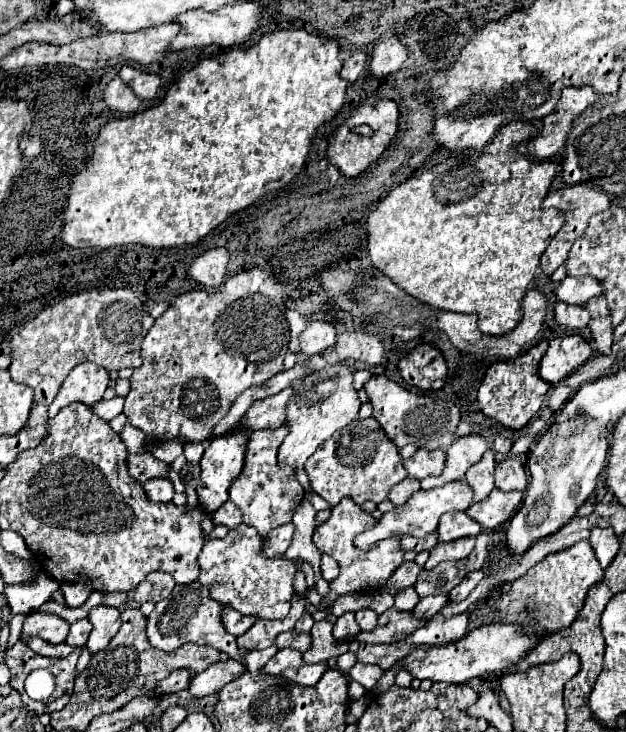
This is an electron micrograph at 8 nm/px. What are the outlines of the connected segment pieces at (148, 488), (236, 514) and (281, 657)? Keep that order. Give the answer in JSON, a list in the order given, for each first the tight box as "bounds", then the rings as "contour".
[{"bounds":[142,478,174,502],"contour":[[[152,478],[142,484],[142,488],[152,502],[170,502],[174,496],[174,486],[168,478]]]},{"bounds":[212,502,242,528],"contour":[[[226,502],[224,506],[220,506],[214,514],[212,514],[214,524],[224,524],[228,528],[236,528],[238,524],[242,524],[242,512],[236,508],[234,502]]]},{"bounds":[262,648,302,676],"contour":[[[282,648],[274,658],[270,658],[270,662],[262,670],[270,672],[272,676],[278,676],[286,668],[300,668],[300,666],[302,666],[302,652],[292,648]]]}]

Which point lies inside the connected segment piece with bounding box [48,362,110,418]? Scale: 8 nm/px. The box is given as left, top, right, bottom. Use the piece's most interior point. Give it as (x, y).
(90, 392)

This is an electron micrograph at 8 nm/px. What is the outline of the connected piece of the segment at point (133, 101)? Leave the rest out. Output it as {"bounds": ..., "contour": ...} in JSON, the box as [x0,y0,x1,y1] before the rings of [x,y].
{"bounds":[104,76,140,114],"contour":[[[118,76],[106,84],[104,102],[112,112],[122,112],[122,114],[134,114],[140,106],[138,96],[134,96],[134,92]]]}

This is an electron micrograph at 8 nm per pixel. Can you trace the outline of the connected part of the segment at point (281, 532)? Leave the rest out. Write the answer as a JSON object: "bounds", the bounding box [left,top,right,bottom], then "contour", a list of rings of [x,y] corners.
{"bounds":[262,524,294,558],"contour":[[[284,524],[280,528],[274,528],[274,532],[270,532],[262,540],[262,554],[266,558],[282,556],[292,542],[292,532],[294,532],[294,524]]]}

